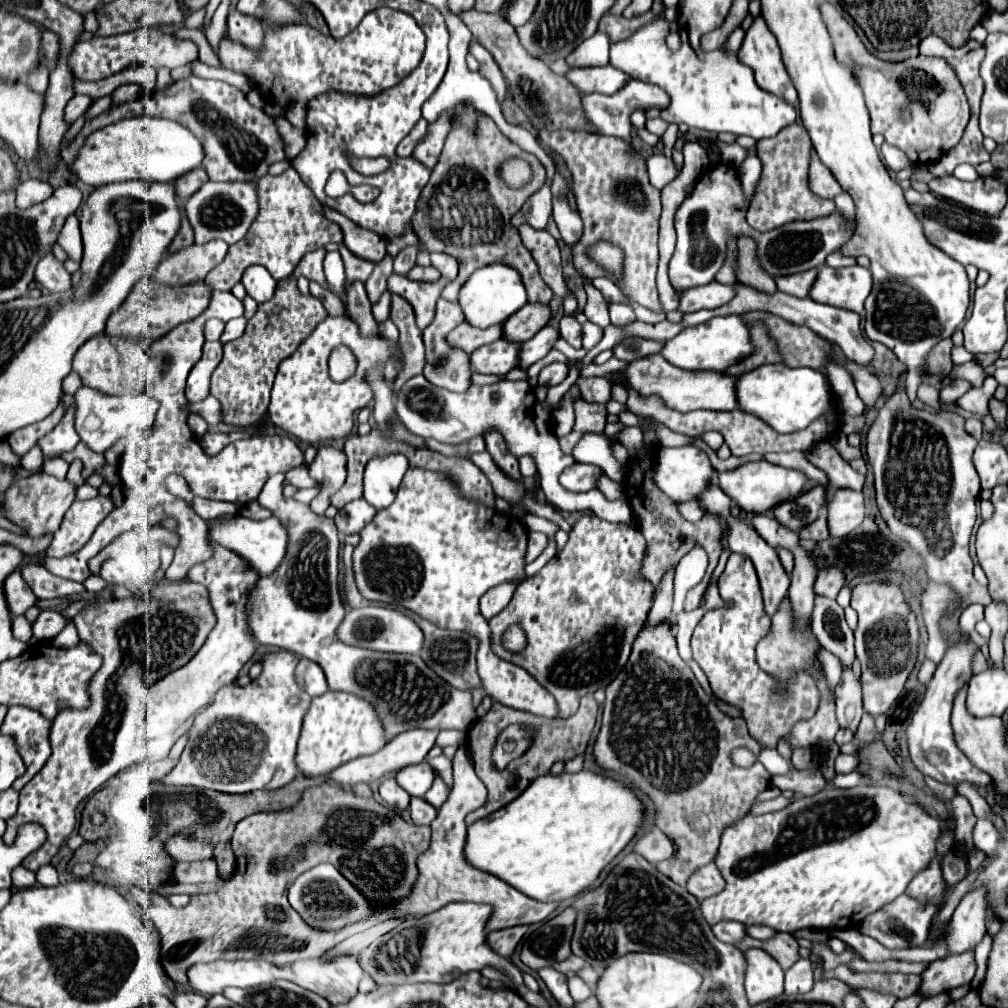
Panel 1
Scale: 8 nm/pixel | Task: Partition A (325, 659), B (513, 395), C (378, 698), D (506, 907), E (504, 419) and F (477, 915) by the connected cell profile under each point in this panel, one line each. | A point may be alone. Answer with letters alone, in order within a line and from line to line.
A C
B E
D
F

